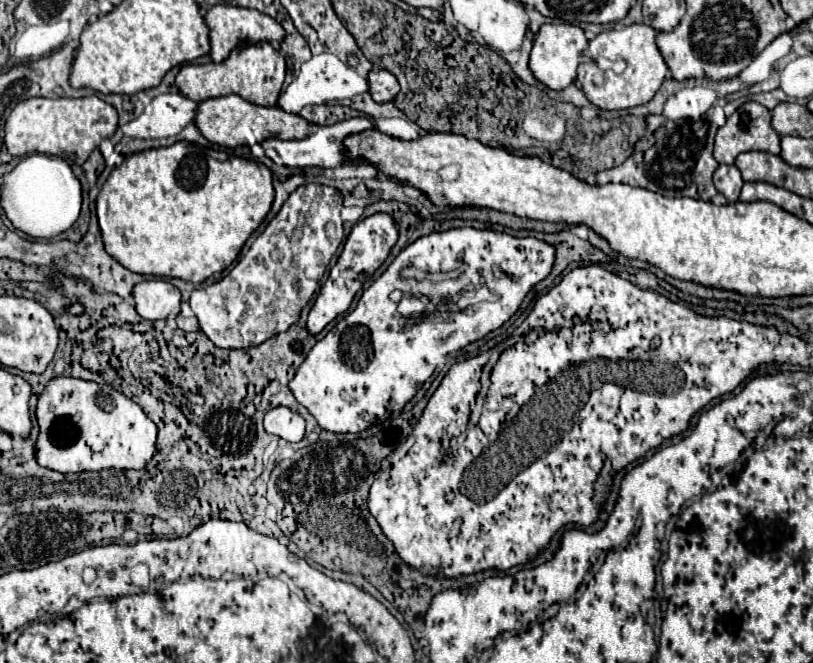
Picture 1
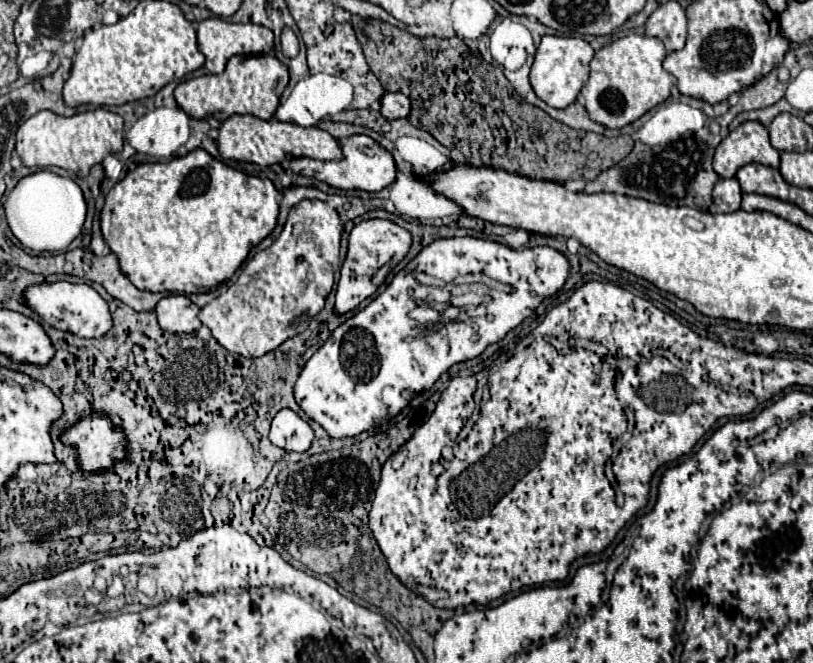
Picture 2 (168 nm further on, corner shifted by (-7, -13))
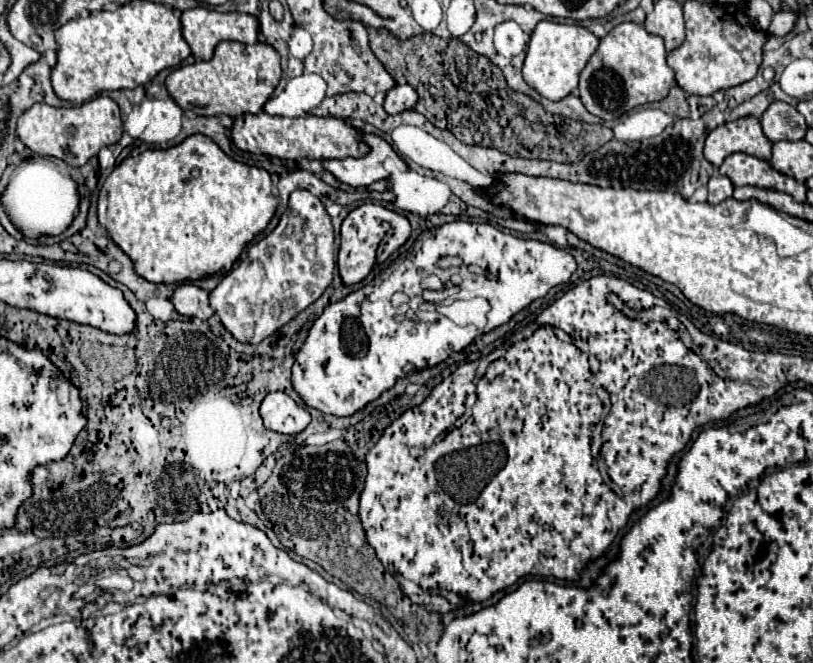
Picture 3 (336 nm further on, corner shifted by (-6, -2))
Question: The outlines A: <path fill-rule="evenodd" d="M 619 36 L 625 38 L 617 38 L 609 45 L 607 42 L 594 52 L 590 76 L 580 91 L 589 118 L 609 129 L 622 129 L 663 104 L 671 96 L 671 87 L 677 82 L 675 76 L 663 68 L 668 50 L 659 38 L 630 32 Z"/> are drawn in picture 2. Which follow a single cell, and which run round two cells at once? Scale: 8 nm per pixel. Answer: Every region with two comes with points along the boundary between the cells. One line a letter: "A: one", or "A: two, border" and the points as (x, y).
A: one

